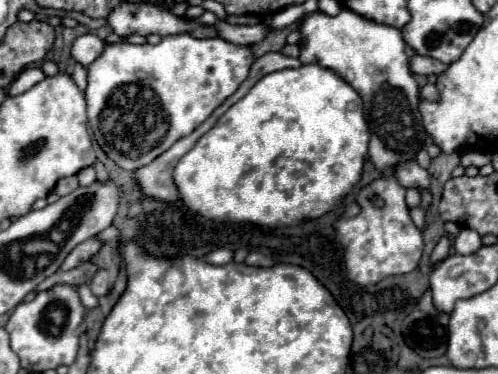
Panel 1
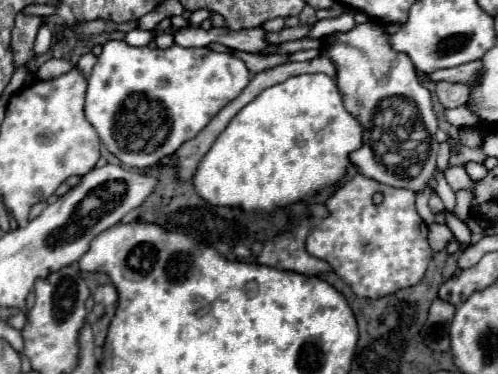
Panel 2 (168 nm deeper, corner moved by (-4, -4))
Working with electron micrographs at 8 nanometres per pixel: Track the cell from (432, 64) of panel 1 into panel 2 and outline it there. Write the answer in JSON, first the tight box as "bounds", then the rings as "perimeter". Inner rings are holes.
{"bounds":[428,61,482,83],"perimeter":[[[472,61],[466,65],[458,65],[452,69],[438,69],[434,73],[430,73],[428,77],[432,81],[452,81],[452,83],[472,83],[476,73],[480,71],[482,63],[480,61]]]}

